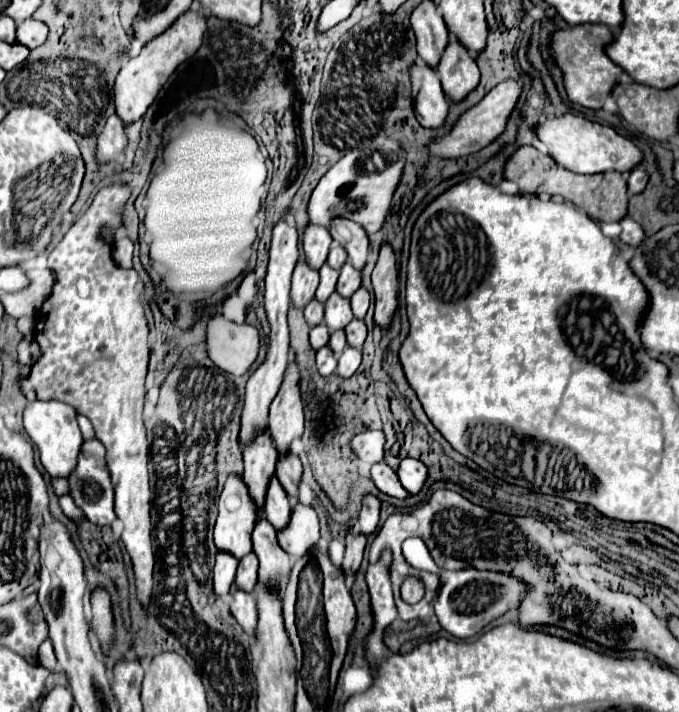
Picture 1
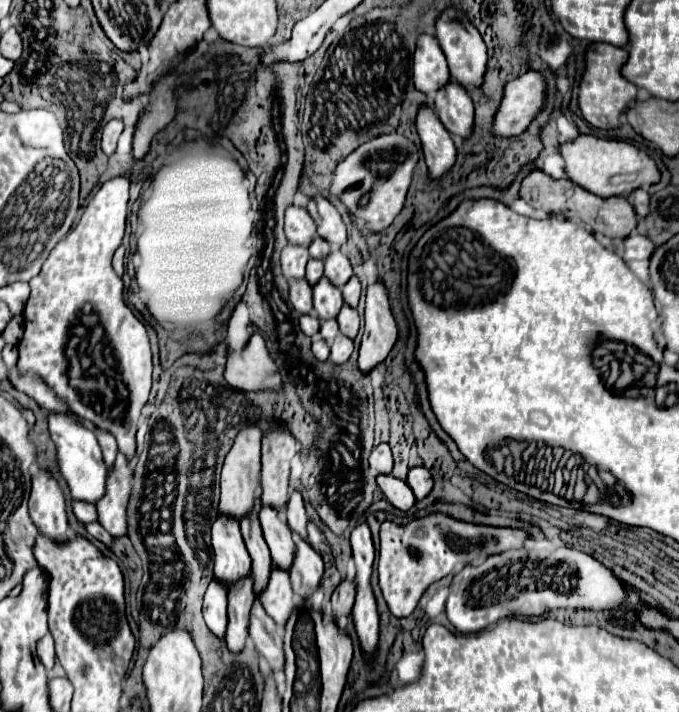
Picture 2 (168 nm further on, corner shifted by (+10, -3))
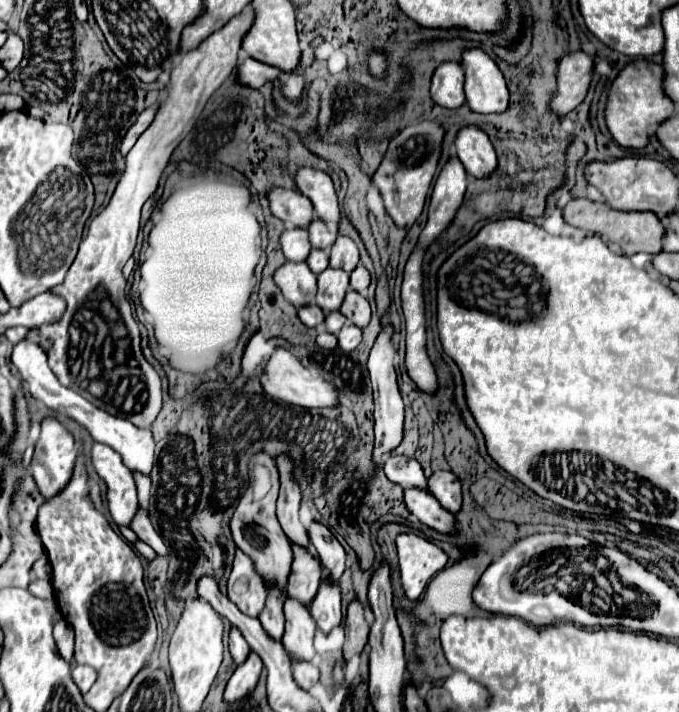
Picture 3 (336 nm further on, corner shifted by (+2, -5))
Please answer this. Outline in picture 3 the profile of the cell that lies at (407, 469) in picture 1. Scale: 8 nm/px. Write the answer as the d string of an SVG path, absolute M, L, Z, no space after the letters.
M436 471L432 473L432 477L428 477L428 493L432 493L440 505L450 511L456 513L462 505L462 491L460 491L460 481L454 473L450 471Z

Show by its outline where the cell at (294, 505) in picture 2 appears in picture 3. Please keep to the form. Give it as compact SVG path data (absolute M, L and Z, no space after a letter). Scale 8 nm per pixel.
M316 521L310 523L308 537L320 557L324 571L332 577L332 581L338 581L344 571L344 561L346 561L344 547L336 541L336 537L332 537L332 533L324 525L320 525Z

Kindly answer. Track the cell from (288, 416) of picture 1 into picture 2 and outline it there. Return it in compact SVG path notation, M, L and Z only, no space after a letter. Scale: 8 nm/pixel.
M270 431L262 439L262 505L282 513L288 503L290 461L298 453L288 431Z

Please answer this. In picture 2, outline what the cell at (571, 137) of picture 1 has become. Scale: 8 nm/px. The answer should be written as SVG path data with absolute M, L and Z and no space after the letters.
M580 135L574 143L562 143L560 153L566 161L566 175L586 191L598 197L628 197L642 185L654 185L660 181L660 171L650 155L624 141L608 141L592 135Z

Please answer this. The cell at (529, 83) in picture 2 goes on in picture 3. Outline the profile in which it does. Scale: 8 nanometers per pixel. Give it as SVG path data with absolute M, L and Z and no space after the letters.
M584 51L566 55L558 63L556 91L548 101L548 111L556 117L564 117L572 111L586 95L592 73L592 57Z

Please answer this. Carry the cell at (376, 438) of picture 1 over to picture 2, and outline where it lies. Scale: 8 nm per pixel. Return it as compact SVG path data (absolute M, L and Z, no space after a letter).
M382 443L378 447L372 449L370 453L370 467L380 473L380 475L390 475L392 467L394 467L394 457L392 457L392 449L388 443Z

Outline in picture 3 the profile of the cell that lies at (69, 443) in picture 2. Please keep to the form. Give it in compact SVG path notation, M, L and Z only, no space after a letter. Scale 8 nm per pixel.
M102 443L92 445L90 459L96 475L106 485L104 499L108 503L112 521L118 525L128 525L130 517L134 517L134 511L138 509L136 485L130 469L122 463L122 457L114 449Z

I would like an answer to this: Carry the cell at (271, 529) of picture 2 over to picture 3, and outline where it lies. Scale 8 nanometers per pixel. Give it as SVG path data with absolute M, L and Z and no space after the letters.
M292 543L292 553L294 553L294 559L292 559L292 569L288 575L286 589L290 597L308 605L308 601L316 593L316 585L320 585L322 565L318 557L314 557L308 549L296 543Z

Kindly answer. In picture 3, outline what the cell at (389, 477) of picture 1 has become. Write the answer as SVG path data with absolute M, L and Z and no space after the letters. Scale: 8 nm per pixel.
M416 487L404 489L404 503L418 521L442 533L450 533L454 529L454 515L444 511L440 503L426 489L416 489Z

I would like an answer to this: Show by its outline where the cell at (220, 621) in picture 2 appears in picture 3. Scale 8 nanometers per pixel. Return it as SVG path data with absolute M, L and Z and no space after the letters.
M230 627L230 641L228 641L228 649L230 649L230 655L234 659L236 665L240 665L240 661L244 661L244 657L250 653L250 647L248 643L244 641L242 633L236 629L236 627Z

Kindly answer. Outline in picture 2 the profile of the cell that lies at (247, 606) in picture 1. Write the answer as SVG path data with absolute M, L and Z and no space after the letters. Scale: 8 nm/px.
M256 601L250 615L250 639L256 645L260 657L266 659L270 671L276 677L278 689L284 689L284 631L266 615L264 607Z

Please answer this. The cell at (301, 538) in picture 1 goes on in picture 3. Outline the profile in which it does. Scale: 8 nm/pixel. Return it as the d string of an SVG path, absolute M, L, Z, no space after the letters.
M328 575L322 577L320 587L314 595L314 599L308 605L316 625L328 633L332 627L342 623L342 611L340 611L340 587L330 581Z

